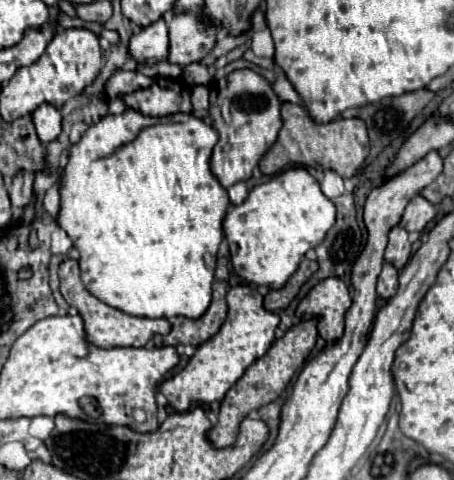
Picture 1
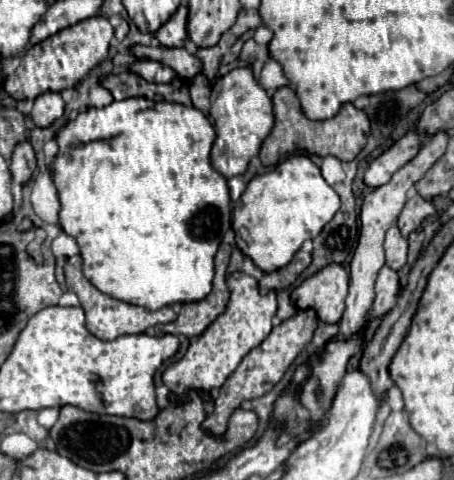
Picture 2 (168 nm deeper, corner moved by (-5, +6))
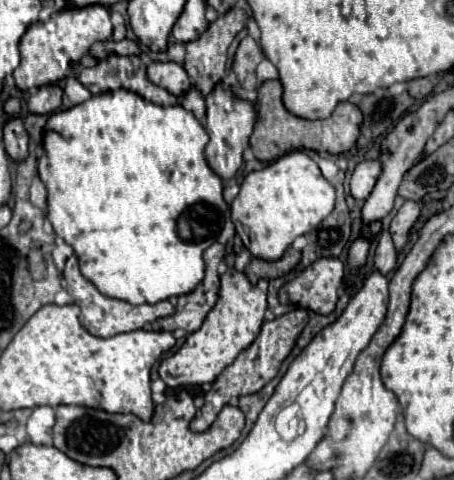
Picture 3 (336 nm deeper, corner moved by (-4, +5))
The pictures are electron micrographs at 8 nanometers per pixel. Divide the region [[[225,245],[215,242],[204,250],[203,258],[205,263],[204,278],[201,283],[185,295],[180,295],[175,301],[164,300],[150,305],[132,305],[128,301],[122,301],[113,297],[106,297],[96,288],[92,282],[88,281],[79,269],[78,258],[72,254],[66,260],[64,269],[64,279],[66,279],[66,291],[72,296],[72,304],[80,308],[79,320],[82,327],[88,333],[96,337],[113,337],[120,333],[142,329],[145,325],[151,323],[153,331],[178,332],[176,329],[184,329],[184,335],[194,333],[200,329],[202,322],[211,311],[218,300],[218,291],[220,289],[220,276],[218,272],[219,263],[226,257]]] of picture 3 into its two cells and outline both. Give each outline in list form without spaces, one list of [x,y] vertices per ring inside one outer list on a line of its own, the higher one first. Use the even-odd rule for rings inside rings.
[[[215,242],[204,250],[204,278],[201,283],[185,295],[180,295],[175,301],[175,311],[167,317],[160,317],[152,322],[153,331],[178,332],[184,329],[184,335],[200,329],[202,322],[218,300],[220,289],[219,263],[226,257],[225,245]]]
[[[72,254],[66,260],[63,269],[64,279],[66,279],[66,291],[72,296],[72,304],[76,304],[80,308],[80,323],[88,333],[96,337],[113,337],[113,335],[119,335],[120,333],[142,329],[145,325],[152,324],[152,322],[160,319],[160,317],[172,315],[175,311],[176,306],[172,300],[159,301],[159,303],[154,303],[154,305],[148,303],[132,305],[128,301],[106,297],[80,272],[79,261],[75,257],[75,254]]]

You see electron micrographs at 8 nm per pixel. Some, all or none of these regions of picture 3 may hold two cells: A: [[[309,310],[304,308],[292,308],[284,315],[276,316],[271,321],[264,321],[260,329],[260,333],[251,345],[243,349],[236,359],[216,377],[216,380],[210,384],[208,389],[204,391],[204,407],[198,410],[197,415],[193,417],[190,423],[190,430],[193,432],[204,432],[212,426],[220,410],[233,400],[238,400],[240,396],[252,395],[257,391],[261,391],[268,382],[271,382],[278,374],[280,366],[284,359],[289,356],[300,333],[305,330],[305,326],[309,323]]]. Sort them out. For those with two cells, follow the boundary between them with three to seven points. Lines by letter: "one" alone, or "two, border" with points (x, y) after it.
A: one

